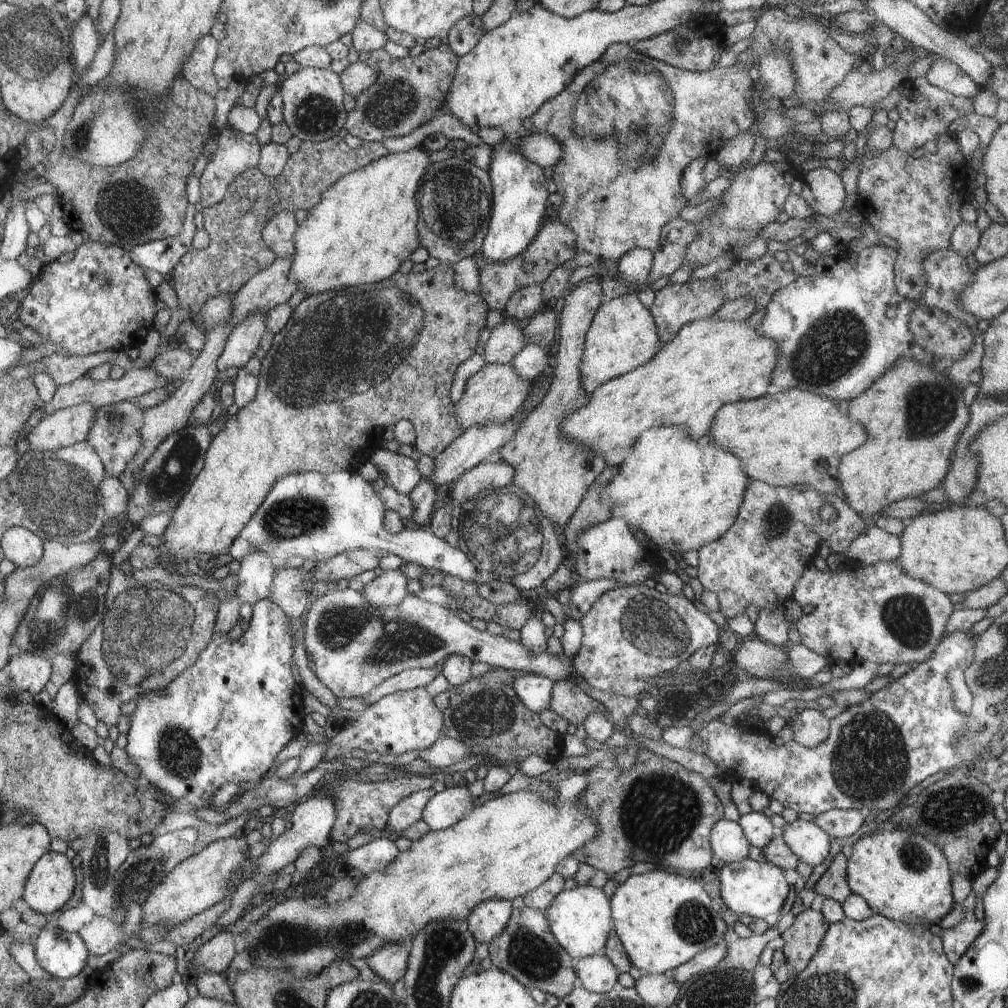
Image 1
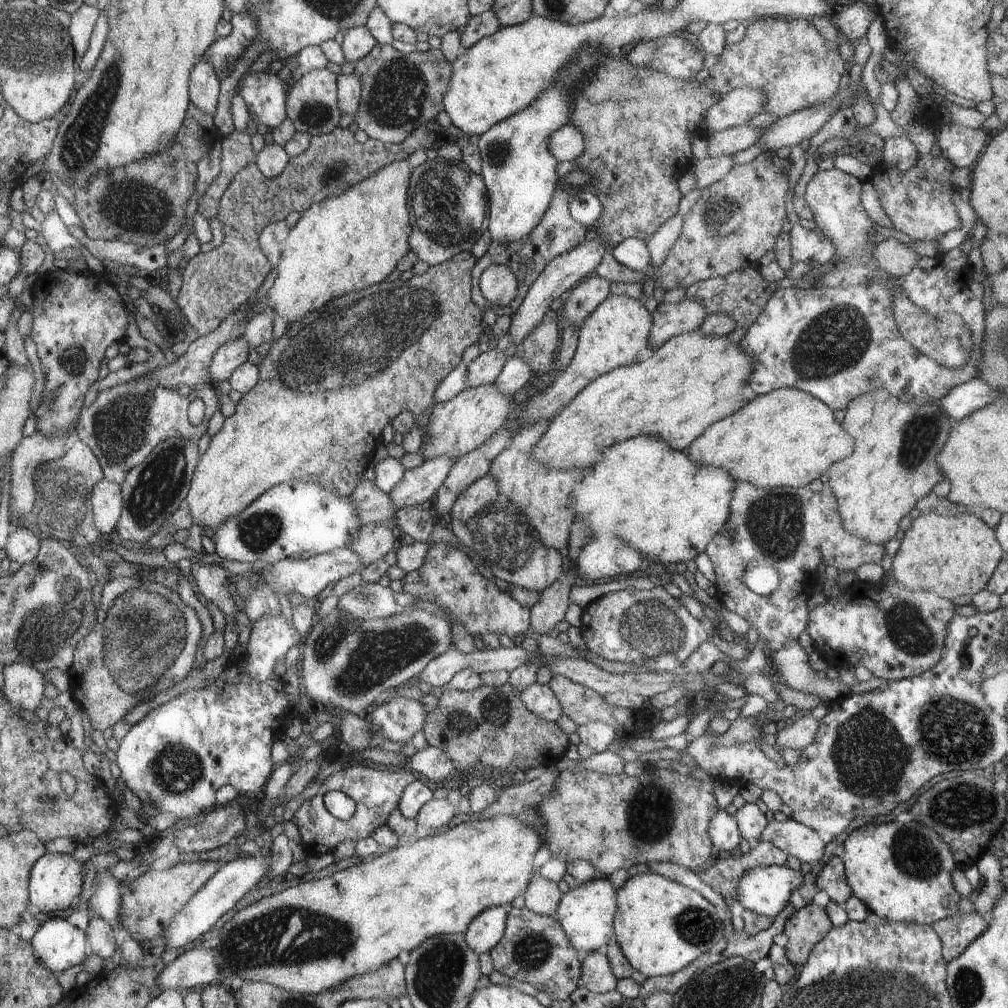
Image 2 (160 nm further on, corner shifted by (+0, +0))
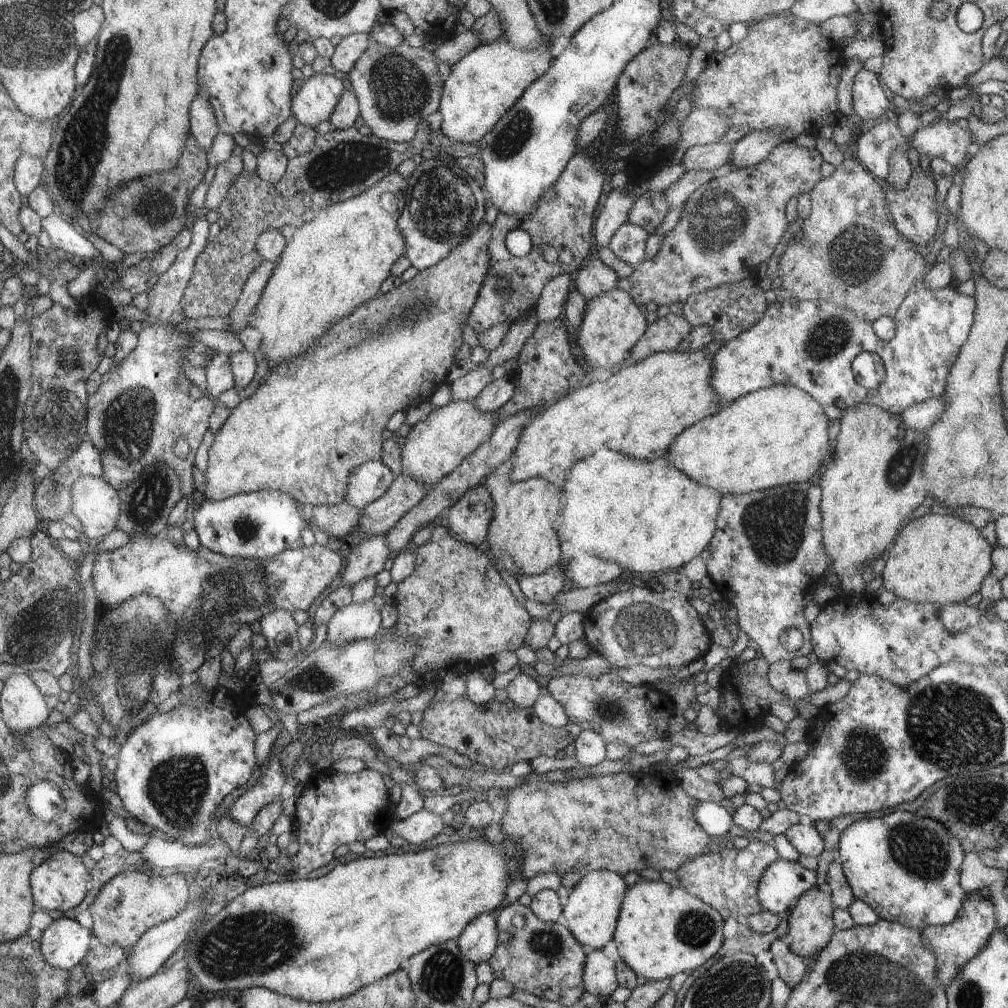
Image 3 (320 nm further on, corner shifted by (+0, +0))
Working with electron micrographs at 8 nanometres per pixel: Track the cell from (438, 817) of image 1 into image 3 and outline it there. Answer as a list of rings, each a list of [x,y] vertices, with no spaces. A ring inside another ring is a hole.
[[[422,809],[408,819],[398,819],[386,829],[384,833],[389,839],[392,836],[400,836],[406,844],[420,846],[431,838],[438,836],[444,829],[442,816],[436,816],[431,811]]]

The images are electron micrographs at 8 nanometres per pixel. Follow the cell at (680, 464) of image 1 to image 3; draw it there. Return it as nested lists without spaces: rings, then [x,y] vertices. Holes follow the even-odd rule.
[[[602,447],[594,456],[587,456],[586,460],[576,463],[563,483],[565,502],[553,524],[562,543],[562,558],[570,560],[577,555],[594,554],[622,566],[628,574],[650,572],[656,577],[661,573],[678,571],[700,555],[712,542],[723,496],[671,467],[665,458],[666,455],[662,454],[651,461],[636,460]]]

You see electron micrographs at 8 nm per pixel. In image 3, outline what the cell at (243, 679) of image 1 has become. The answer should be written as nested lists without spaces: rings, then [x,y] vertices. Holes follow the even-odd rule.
[[[213,704],[200,709],[180,705],[164,714],[154,714],[153,719],[146,720],[122,742],[116,755],[117,768],[110,776],[116,780],[116,794],[124,808],[139,824],[148,824],[184,846],[200,845],[212,837],[216,838],[218,820],[214,820],[214,816],[222,798],[236,790],[236,786],[244,786],[250,780],[256,768],[254,738],[256,734],[248,720],[244,720],[244,712],[236,710],[234,704],[227,709]]]

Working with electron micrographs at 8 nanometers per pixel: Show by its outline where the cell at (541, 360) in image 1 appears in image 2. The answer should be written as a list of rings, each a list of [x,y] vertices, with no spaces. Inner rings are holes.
[[[512,357],[505,362],[504,368],[492,383],[500,393],[513,395],[520,388],[529,388],[532,371],[530,365],[520,357]]]

